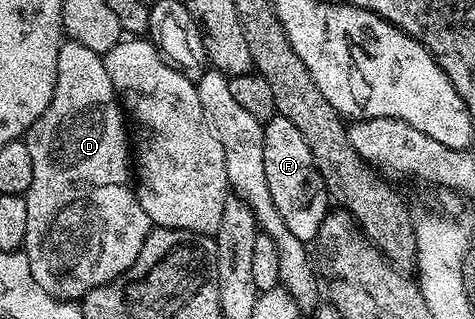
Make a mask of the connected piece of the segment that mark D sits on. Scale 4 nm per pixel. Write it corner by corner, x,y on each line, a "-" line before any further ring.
65,39
58,50
58,78
50,106
22,139
34,162
34,178
24,193
27,209
22,251
30,262
30,274
55,300
79,301
90,290
118,278
138,258
142,242
154,225
142,210
136,189
130,183
130,136
124,133
126,116
106,74
101,53

